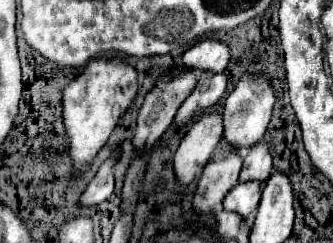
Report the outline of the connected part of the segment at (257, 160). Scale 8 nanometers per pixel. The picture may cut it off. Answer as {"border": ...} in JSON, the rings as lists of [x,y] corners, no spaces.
{"border":[[[263,140],[257,142],[253,148],[249,148],[249,152],[245,156],[239,182],[245,182],[245,180],[265,182],[271,176],[271,172],[273,172],[273,162],[271,160],[273,158],[271,158],[269,146]]]}

